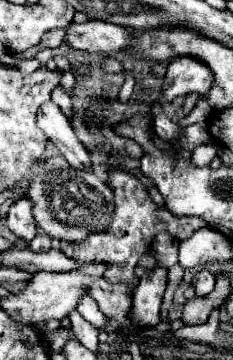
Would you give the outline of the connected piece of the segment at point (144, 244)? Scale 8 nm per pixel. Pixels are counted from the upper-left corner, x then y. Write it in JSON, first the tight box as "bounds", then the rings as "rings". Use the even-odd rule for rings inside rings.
{"bounds":[62,170,206,284],"rings":[[[114,170],[110,176],[110,186],[116,194],[116,212],[114,212],[112,230],[106,230],[108,236],[92,236],[92,238],[86,238],[84,242],[62,242],[62,252],[72,260],[80,260],[80,262],[90,262],[90,260],[102,262],[104,260],[110,266],[120,264],[122,268],[110,268],[108,274],[104,274],[110,282],[116,282],[116,280],[130,282],[130,278],[134,284],[138,282],[138,278],[134,276],[134,268],[140,256],[150,248],[152,238],[158,232],[168,232],[176,240],[186,240],[196,230],[206,226],[202,218],[180,218],[180,216],[174,216],[170,210],[158,208],[152,202],[148,190],[142,186],[142,182],[136,178],[128,178],[128,172]]]}

